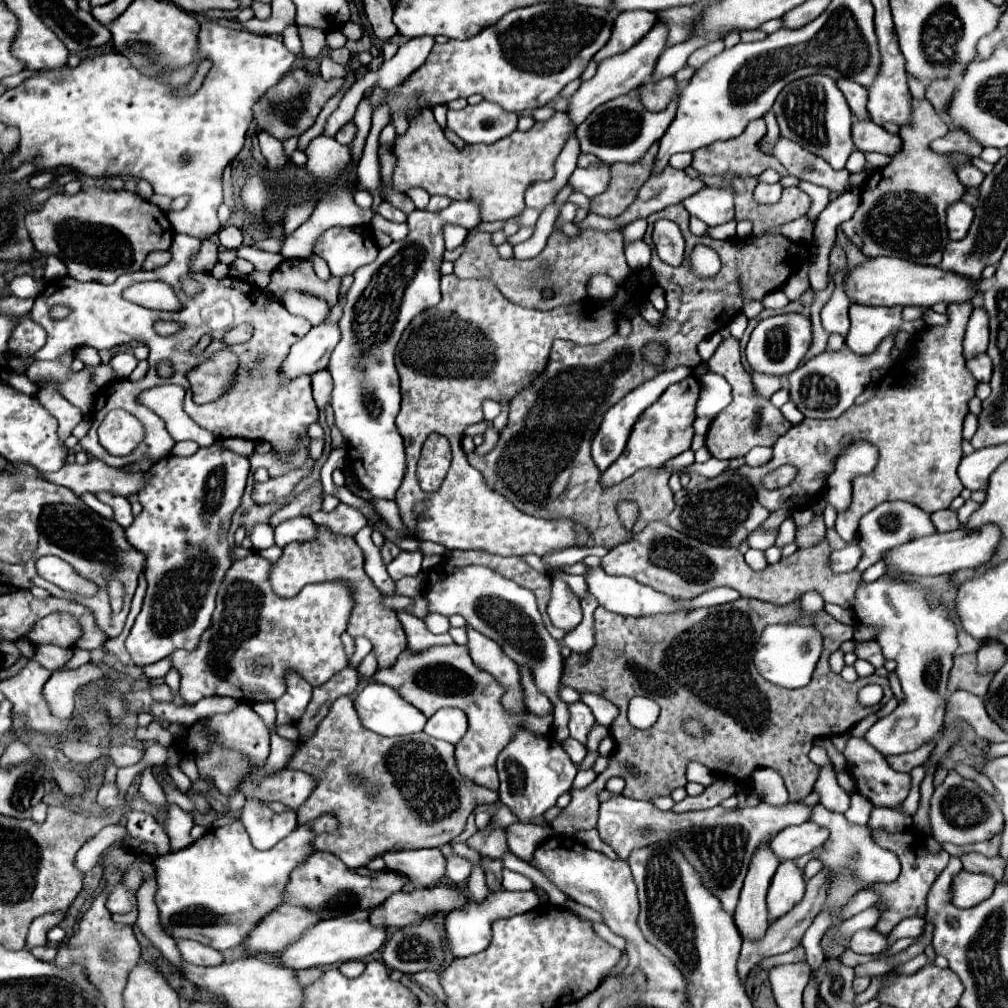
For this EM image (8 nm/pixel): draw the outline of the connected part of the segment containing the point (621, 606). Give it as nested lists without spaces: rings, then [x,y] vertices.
[[[602,566],[596,568],[588,568],[588,572],[584,574],[586,582],[588,582],[588,590],[590,594],[598,600],[600,606],[604,606],[606,610],[620,614],[620,616],[650,616],[650,614],[660,614],[660,612],[678,612],[678,610],[686,610],[684,606],[680,606],[680,602],[676,598],[670,598],[662,592],[656,592],[654,588],[648,588],[632,578],[616,578],[610,576],[602,570]]]

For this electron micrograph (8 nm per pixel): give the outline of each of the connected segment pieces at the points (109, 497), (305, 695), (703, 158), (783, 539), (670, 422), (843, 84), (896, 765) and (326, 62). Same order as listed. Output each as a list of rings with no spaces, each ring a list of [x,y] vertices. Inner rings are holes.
[[[100,492],[98,494],[98,500],[108,504],[112,510],[114,510],[114,520],[120,524],[120,526],[130,526],[134,516],[132,516],[132,506],[128,502],[128,498],[124,496],[114,496],[114,494],[108,494],[108,492]]]
[[[294,670],[286,672],[286,694],[276,700],[276,724],[294,724],[306,710],[312,698],[312,686]]]
[[[756,118],[752,120],[746,130],[732,138],[732,140],[726,140],[726,142],[714,142],[712,146],[706,146],[706,148],[700,148],[694,152],[694,170],[700,172],[700,174],[732,174],[732,176],[758,176],[762,174],[766,168],[774,168],[780,176],[786,176],[786,170],[784,166],[780,166],[780,162],[774,158],[774,156],[768,156],[768,154],[762,154],[756,146],[756,142],[760,142],[766,134],[766,122],[762,118]]]
[[[786,518],[780,528],[778,528],[778,538],[776,538],[776,546],[784,548],[786,544],[794,542],[794,532],[796,532],[796,524],[792,518]]]
[[[694,376],[686,378],[680,384],[670,386],[650,408],[646,408],[638,422],[634,424],[634,430],[630,434],[630,440],[622,452],[622,456],[602,474],[602,484],[612,486],[622,482],[624,478],[632,476],[638,470],[644,468],[662,468],[668,460],[690,448],[690,436],[692,432],[692,422],[694,422],[694,408],[698,402],[700,394],[700,384]]]
[[[840,78],[840,80],[836,80],[836,84],[842,90],[842,94],[846,96],[852,114],[856,118],[860,118],[860,120],[868,118],[868,110],[866,110],[868,92],[866,92],[866,88],[860,86],[860,84],[856,84],[856,82],[852,82],[852,80],[848,80],[848,78]]]
[[[936,740],[926,742],[924,746],[920,746],[920,748],[914,750],[914,752],[888,756],[886,760],[888,760],[888,764],[890,764],[894,770],[898,770],[898,772],[910,772],[914,766],[920,766],[920,764],[924,764],[924,762],[930,758],[932,746],[936,746]]]
[[[328,48],[320,56],[320,74],[322,74],[322,78],[344,78],[346,76],[346,66],[332,62],[326,56],[326,52],[328,52]]]

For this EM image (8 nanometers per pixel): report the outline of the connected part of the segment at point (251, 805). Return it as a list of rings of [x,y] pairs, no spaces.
[[[246,798],[240,822],[248,830],[252,844],[258,850],[268,850],[296,828],[296,812],[276,814],[270,810],[268,802],[258,798]]]

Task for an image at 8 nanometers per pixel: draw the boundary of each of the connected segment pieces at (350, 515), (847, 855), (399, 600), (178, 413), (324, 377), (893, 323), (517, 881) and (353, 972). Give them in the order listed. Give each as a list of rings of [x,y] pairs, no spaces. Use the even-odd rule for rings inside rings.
[[[338,504],[332,512],[318,510],[310,518],[316,524],[328,526],[334,534],[346,534],[346,536],[354,536],[358,530],[362,530],[368,524],[368,520],[362,514],[356,514],[356,510],[346,504]]]
[[[816,804],[810,808],[810,822],[828,828],[830,836],[824,842],[824,850],[816,856],[816,860],[822,862],[822,870],[830,872],[830,888],[828,888],[828,896],[826,896],[826,910],[832,914],[832,924],[828,928],[828,932],[832,932],[834,936],[838,934],[838,928],[842,926],[844,918],[840,918],[840,910],[844,908],[844,904],[848,904],[860,890],[866,890],[874,884],[880,882],[892,882],[900,876],[900,860],[896,858],[896,854],[892,850],[886,850],[882,846],[878,846],[872,838],[872,830],[868,826],[860,826],[860,824],[852,824],[844,818],[844,814],[836,814],[826,810],[822,804]]]
[[[396,595],[393,597],[383,597],[382,605],[388,608],[392,608],[396,611],[405,610],[412,605],[413,600],[410,597]]]
[[[162,384],[156,388],[144,390],[138,396],[138,400],[140,400],[140,404],[154,410],[166,422],[166,428],[176,442],[194,440],[200,446],[210,446],[216,440],[216,436],[210,430],[208,432],[202,430],[182,410],[182,400],[184,400],[184,388],[182,386]]]
[[[320,370],[312,374],[312,392],[318,408],[324,408],[330,402],[330,392],[332,392],[332,376],[328,370]]]
[[[850,306],[850,332],[846,336],[846,346],[856,354],[872,354],[876,346],[892,332],[904,330],[916,334],[924,328],[922,320],[904,322],[902,306],[880,308],[880,306]]]
[[[508,872],[508,874],[504,874],[502,882],[504,882],[506,890],[534,890],[534,884],[526,876],[522,876],[522,874]]]
[[[350,960],[350,962],[344,962],[344,964],[340,964],[340,972],[344,974],[344,976],[348,976],[348,978],[352,978],[352,976],[360,976],[362,972],[364,972],[364,962],[360,962],[360,960]]]

